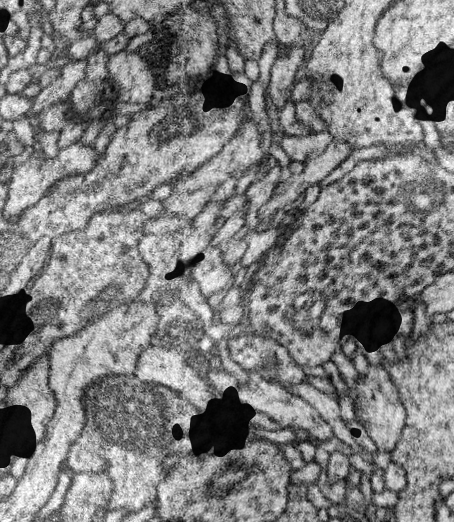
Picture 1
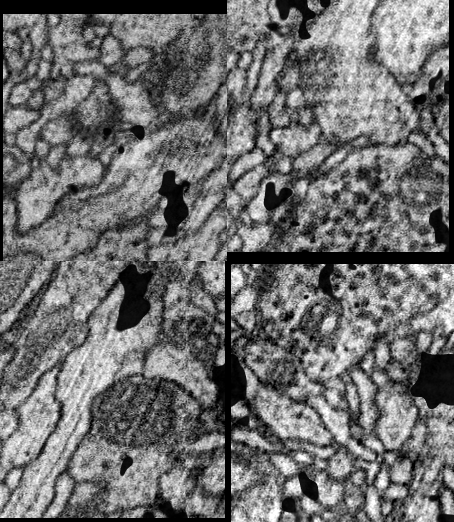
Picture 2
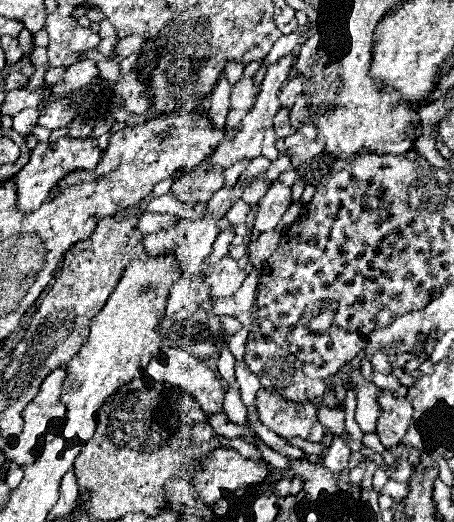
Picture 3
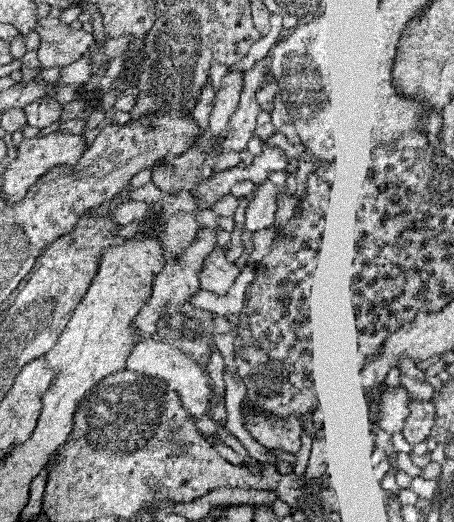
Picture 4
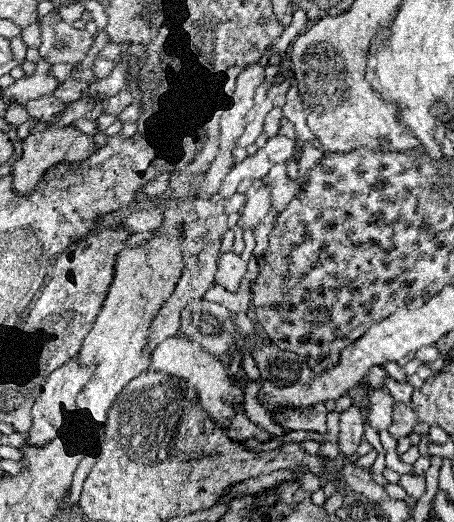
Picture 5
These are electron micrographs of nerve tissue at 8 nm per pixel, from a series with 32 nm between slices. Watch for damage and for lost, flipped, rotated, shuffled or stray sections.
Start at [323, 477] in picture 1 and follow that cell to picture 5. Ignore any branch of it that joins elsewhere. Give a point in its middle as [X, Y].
[155, 461]

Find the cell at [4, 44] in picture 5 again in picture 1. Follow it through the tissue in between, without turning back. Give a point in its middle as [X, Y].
[16, 45]

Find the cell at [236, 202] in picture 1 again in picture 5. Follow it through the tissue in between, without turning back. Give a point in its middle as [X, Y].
[235, 204]

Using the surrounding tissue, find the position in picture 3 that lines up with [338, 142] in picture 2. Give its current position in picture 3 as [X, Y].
[343, 151]

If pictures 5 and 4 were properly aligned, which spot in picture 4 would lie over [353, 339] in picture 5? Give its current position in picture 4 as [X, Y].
[376, 342]

